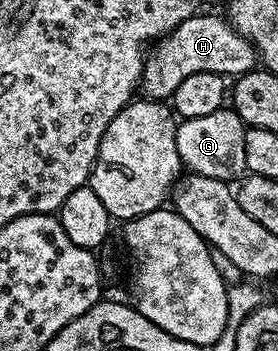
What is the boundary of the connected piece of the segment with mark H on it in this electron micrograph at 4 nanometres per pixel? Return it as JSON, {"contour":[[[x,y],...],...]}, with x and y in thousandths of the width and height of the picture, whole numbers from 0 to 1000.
{"contour":[[[806,46],[676,48],[622,94],[583,105],[561,134],[532,142],[522,197],[507,208],[504,262],[536,282],[608,282],[658,236],[705,208],[863,214],[892,208],[928,182],[932,165],[910,125],[824,74]]]}

